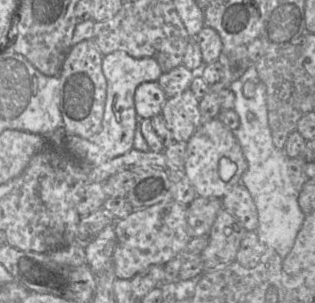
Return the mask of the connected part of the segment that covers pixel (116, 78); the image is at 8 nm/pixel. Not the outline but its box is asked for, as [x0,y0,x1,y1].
[64,51,163,166]

